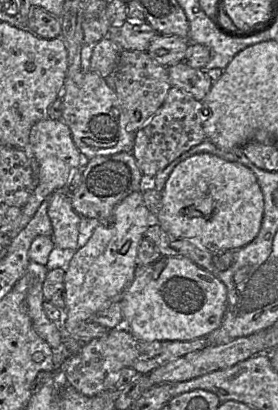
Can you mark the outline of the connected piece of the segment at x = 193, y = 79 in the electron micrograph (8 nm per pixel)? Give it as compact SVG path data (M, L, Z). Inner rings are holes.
M185 62L166 68L171 85L192 95L196 100L202 101L212 87L207 72L203 69L192 68Z

